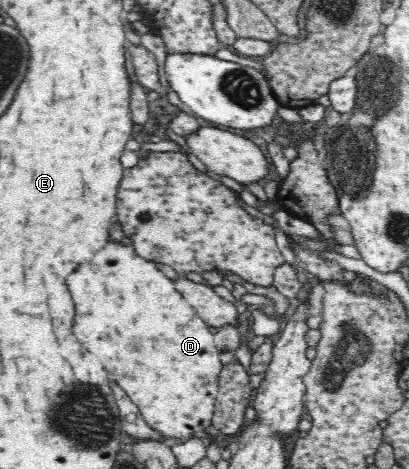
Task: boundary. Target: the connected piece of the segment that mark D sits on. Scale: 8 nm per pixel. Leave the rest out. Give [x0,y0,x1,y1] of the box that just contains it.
[67,240,224,443]

